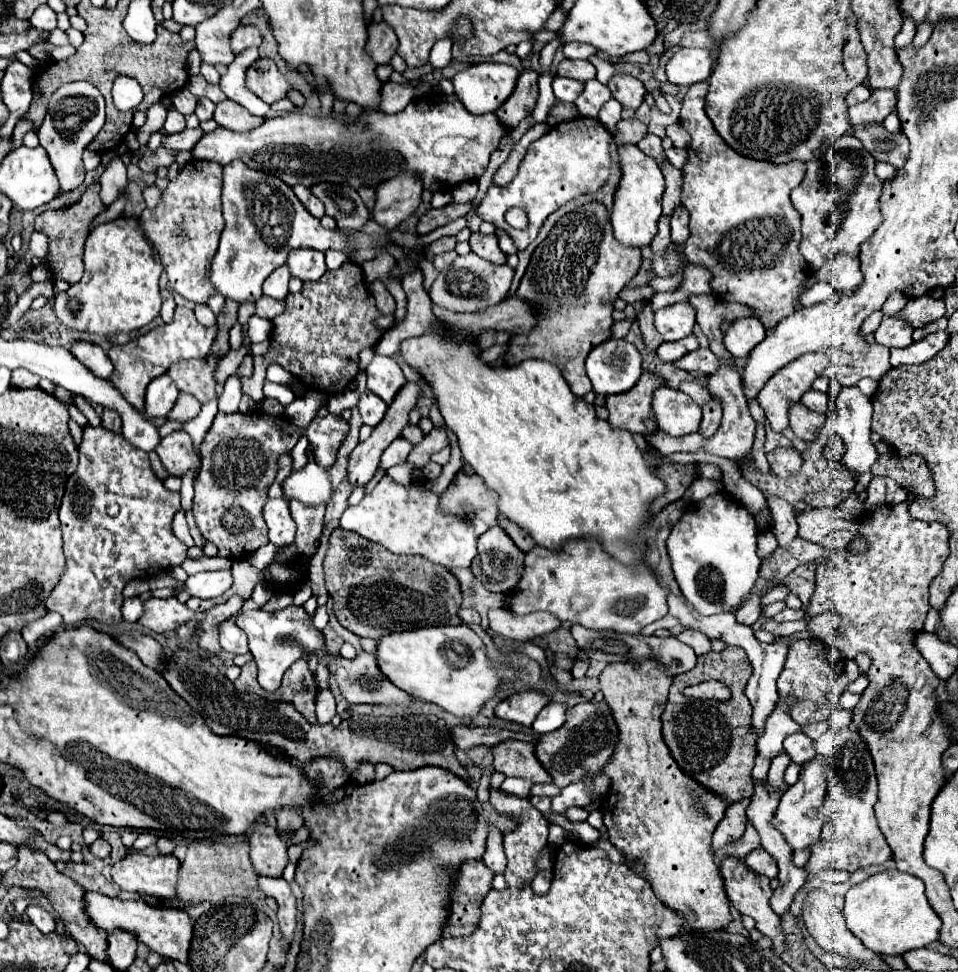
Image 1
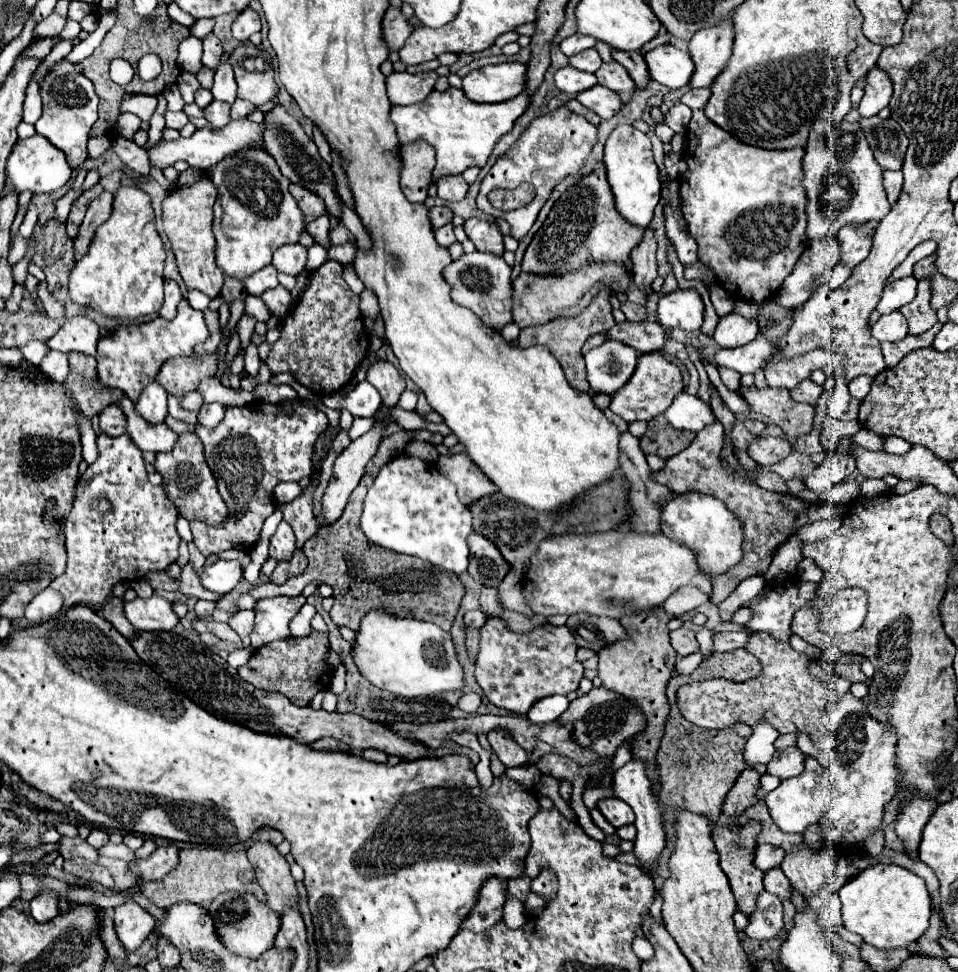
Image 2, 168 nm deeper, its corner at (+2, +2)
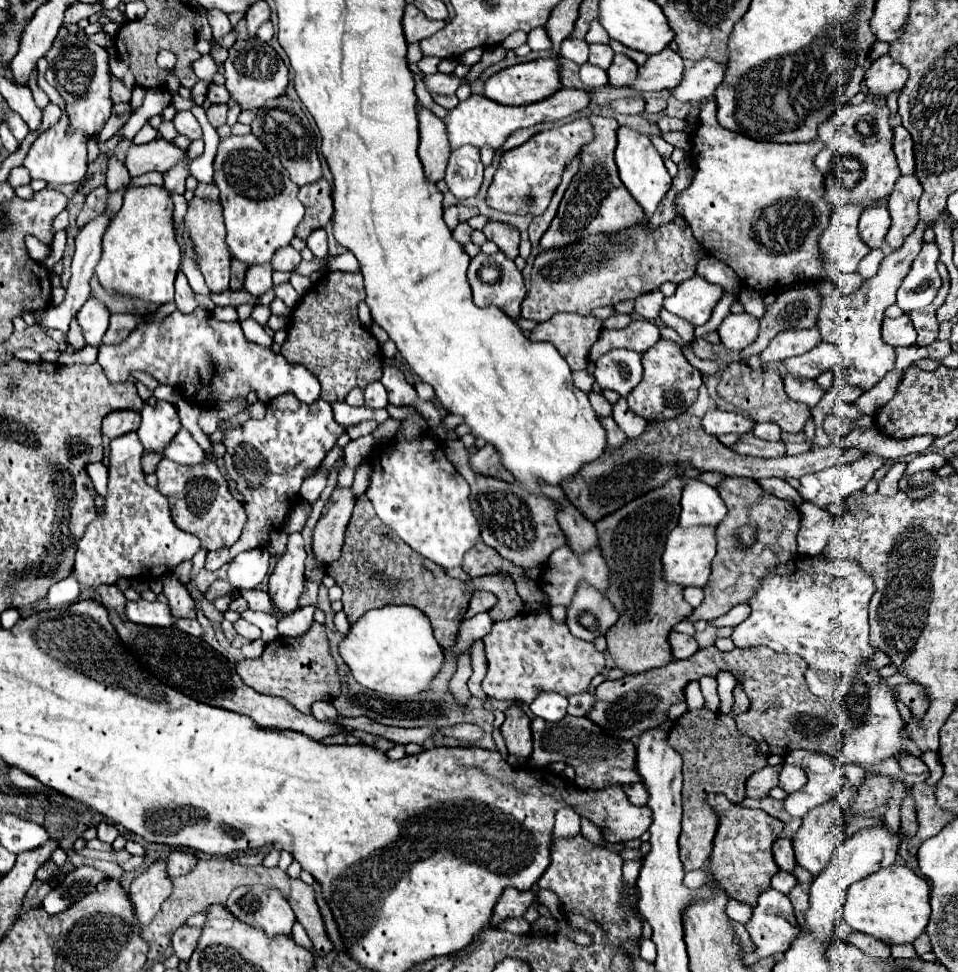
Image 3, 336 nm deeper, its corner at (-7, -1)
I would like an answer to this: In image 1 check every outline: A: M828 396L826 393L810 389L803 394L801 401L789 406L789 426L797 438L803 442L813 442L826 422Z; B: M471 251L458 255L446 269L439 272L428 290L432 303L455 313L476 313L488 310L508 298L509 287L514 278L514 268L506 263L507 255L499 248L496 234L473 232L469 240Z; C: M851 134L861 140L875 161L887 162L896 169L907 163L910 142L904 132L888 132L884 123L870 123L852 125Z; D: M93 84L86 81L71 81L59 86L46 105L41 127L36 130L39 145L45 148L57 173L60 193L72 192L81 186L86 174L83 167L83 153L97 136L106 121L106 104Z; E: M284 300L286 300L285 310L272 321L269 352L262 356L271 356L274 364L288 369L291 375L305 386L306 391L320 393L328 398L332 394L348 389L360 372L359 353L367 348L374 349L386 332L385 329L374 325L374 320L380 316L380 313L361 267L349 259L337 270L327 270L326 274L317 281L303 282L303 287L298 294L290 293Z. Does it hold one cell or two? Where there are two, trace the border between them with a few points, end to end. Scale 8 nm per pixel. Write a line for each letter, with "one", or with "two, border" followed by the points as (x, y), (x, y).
A: two, border (800, 401), (810, 409), (825, 414)
B: two, border (472, 252), (493, 263), (505, 263)
C: one
D: one
E: one

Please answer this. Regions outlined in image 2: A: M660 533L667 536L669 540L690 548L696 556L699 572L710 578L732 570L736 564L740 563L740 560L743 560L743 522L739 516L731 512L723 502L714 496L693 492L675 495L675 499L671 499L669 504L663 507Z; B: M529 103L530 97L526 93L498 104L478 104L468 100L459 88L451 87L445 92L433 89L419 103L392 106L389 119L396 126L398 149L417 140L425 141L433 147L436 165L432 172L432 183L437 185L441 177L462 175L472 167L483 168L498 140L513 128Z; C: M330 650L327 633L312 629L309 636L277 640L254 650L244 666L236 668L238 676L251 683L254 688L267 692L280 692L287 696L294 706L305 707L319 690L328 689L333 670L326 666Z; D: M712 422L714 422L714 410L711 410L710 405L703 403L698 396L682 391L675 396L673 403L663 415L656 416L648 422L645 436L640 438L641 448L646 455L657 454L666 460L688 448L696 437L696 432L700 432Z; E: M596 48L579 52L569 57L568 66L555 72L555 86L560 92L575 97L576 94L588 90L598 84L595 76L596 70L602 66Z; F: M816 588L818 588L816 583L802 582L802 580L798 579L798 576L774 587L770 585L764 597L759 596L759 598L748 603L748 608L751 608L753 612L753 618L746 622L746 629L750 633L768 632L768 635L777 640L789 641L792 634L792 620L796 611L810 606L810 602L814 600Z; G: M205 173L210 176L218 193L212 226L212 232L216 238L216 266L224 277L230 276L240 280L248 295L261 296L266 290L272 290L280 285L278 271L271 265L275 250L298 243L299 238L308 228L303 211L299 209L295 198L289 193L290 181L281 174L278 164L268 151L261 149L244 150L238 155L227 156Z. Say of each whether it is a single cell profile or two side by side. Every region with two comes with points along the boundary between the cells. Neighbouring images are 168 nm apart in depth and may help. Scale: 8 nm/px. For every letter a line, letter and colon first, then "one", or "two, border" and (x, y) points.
A: one
B: one
C: one
D: two, border (662, 415), (672, 427), (695, 432)
E: two, border (568, 66), (581, 70), (594, 73)
F: one
G: two, border (270, 264), (255, 271), (241, 282)

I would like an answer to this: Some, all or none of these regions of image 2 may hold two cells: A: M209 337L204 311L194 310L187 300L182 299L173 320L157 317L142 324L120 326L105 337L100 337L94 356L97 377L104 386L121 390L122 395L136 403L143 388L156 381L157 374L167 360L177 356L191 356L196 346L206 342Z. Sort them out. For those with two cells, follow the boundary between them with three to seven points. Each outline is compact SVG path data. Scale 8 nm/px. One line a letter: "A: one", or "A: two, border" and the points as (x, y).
A: one

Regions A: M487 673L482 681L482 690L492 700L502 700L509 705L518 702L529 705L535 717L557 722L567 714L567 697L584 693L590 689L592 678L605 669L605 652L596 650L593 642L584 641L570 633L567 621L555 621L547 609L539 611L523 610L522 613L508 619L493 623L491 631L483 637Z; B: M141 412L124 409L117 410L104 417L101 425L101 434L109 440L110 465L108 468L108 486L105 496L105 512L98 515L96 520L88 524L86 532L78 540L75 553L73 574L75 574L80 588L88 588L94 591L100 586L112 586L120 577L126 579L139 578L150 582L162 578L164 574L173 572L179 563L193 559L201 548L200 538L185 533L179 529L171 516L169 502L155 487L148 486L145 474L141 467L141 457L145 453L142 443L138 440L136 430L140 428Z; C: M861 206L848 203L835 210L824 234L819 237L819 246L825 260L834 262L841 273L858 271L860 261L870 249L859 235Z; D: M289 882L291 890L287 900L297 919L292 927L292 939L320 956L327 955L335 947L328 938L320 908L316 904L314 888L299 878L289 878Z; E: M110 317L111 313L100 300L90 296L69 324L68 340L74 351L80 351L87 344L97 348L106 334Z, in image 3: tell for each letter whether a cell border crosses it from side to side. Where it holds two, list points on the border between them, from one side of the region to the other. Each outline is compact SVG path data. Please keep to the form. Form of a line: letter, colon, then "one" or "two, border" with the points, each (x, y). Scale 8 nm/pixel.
A: two, border (566, 698), (562, 694), (542, 690), (529, 706)
B: two, border (135, 432), (131, 431), (121, 434), (109, 440)
C: one
D: two, border (297, 920), (311, 941), (313, 950)
E: two, border (75, 317), (83, 339), (87, 343)

